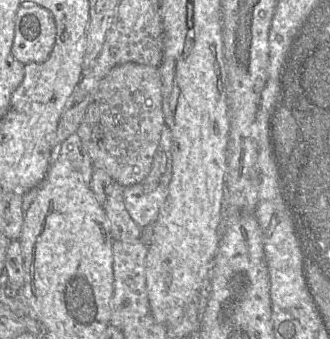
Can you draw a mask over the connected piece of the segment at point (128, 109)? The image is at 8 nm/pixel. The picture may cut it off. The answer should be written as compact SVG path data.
M128 62L114 67L103 78L77 133L93 166L103 169L114 181L127 187L141 182L149 173L163 125L159 68Z

